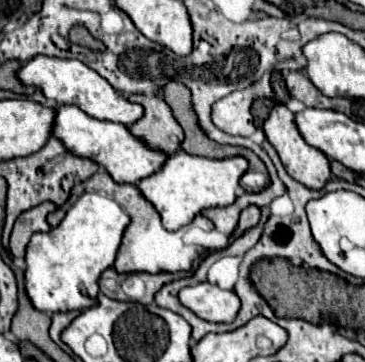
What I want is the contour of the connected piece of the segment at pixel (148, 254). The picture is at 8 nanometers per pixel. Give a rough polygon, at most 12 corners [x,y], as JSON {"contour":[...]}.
{"contour":[[102,169],[90,191],[130,215],[118,273],[192,271],[204,247],[190,229],[212,231],[196,215],[166,231],[136,185],[118,185]]}

